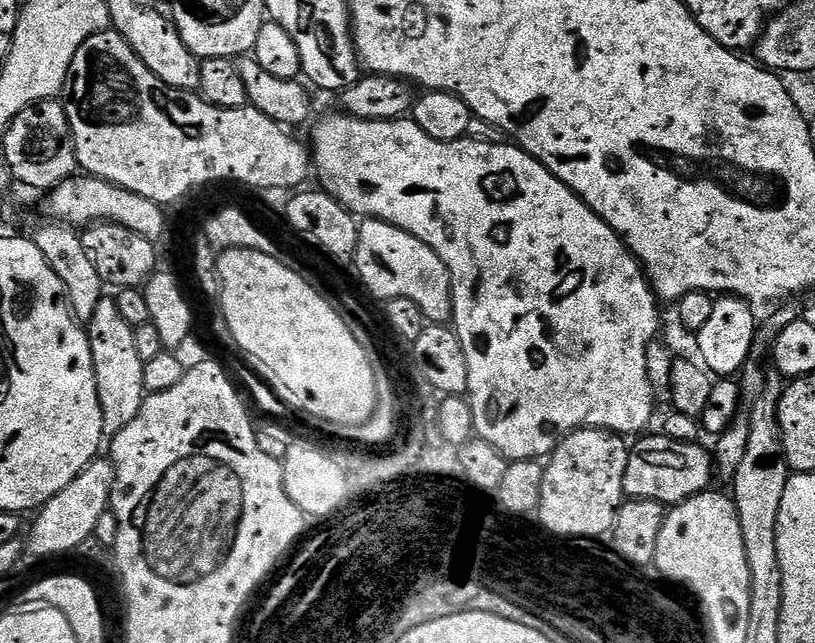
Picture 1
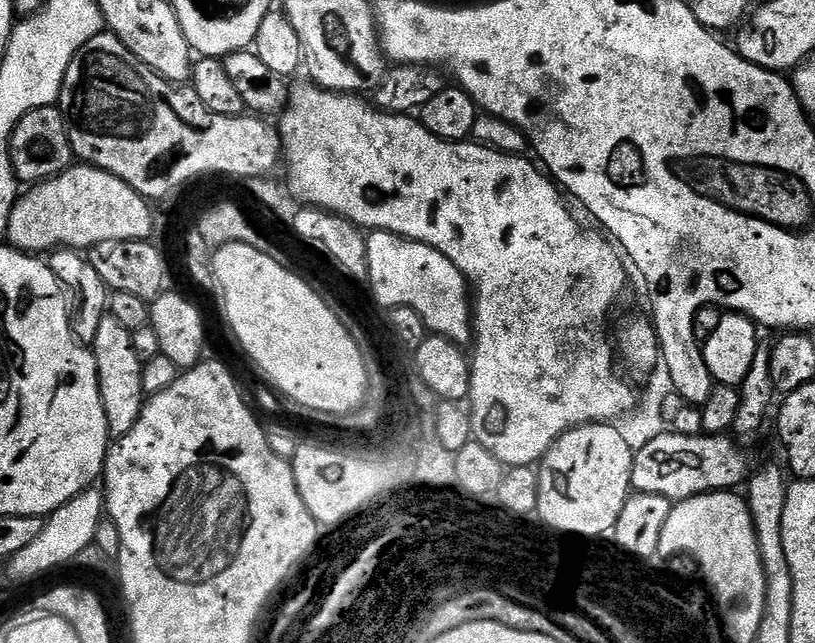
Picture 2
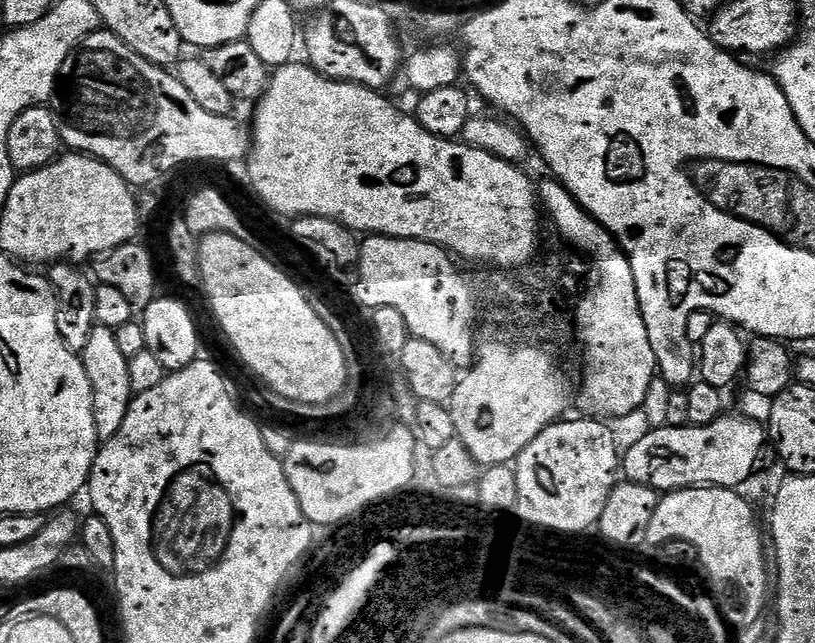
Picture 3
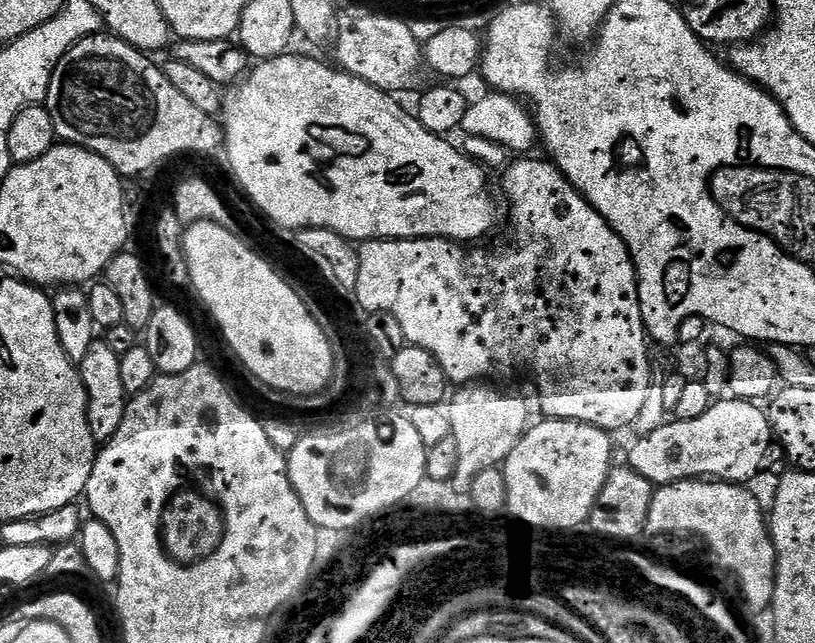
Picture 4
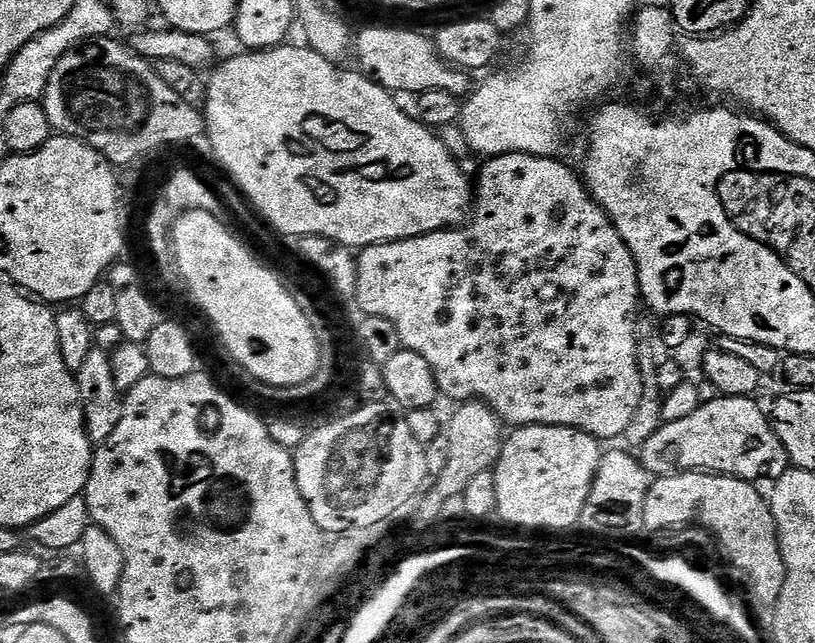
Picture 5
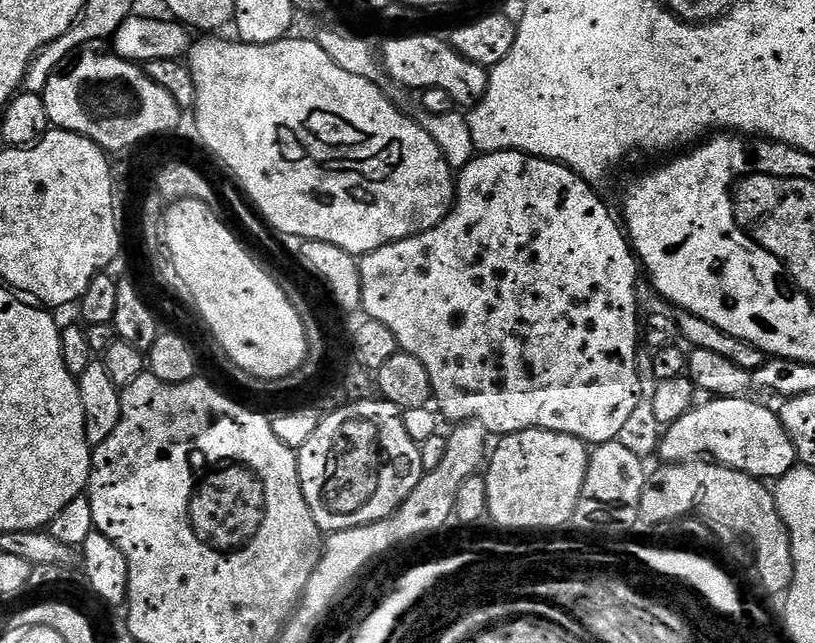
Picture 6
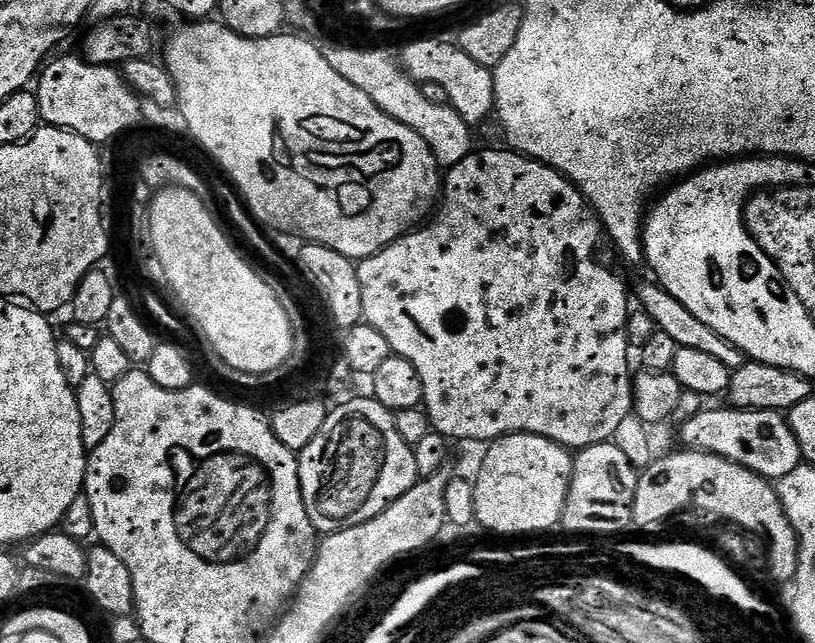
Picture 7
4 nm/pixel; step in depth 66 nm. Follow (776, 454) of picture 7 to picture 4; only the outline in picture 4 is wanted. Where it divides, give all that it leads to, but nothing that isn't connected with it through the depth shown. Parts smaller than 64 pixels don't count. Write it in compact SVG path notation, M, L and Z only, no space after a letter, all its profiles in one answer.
M723 398L713 402L702 418L672 418L649 436L639 437L627 453L627 463L653 486L705 478L744 486L759 474L771 448L774 437L767 411L751 400Z

